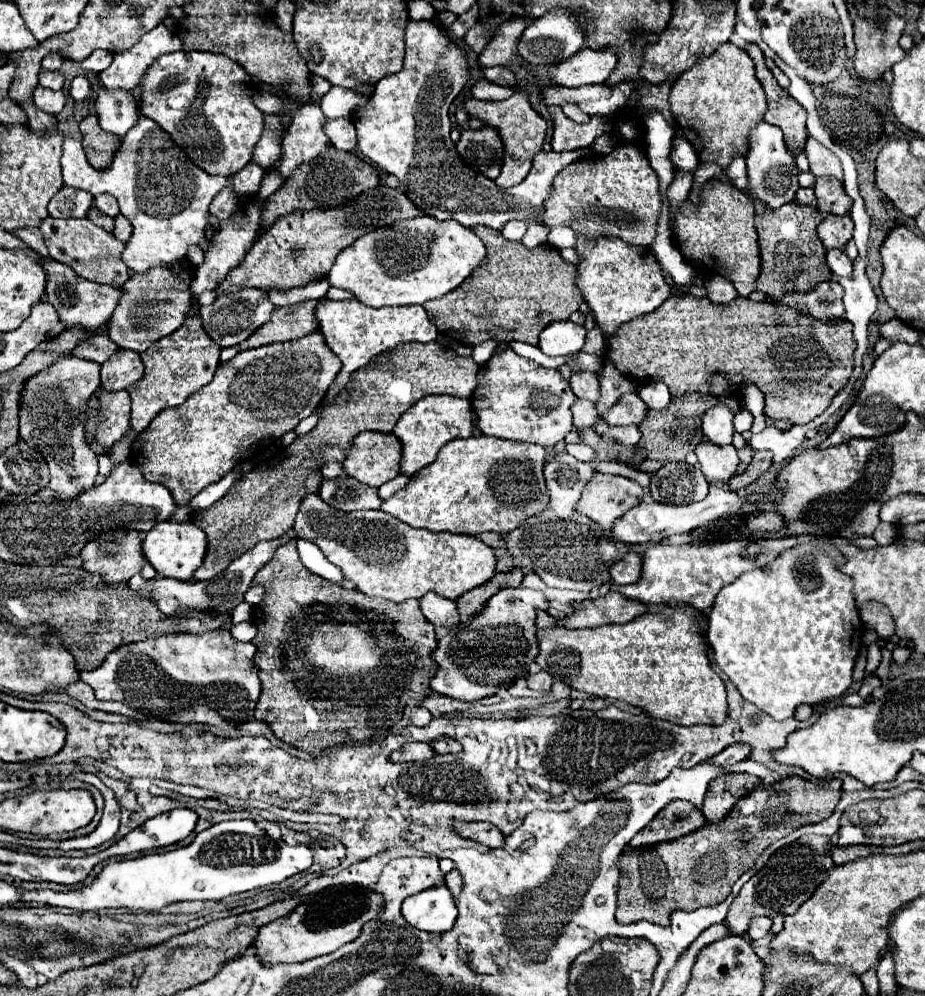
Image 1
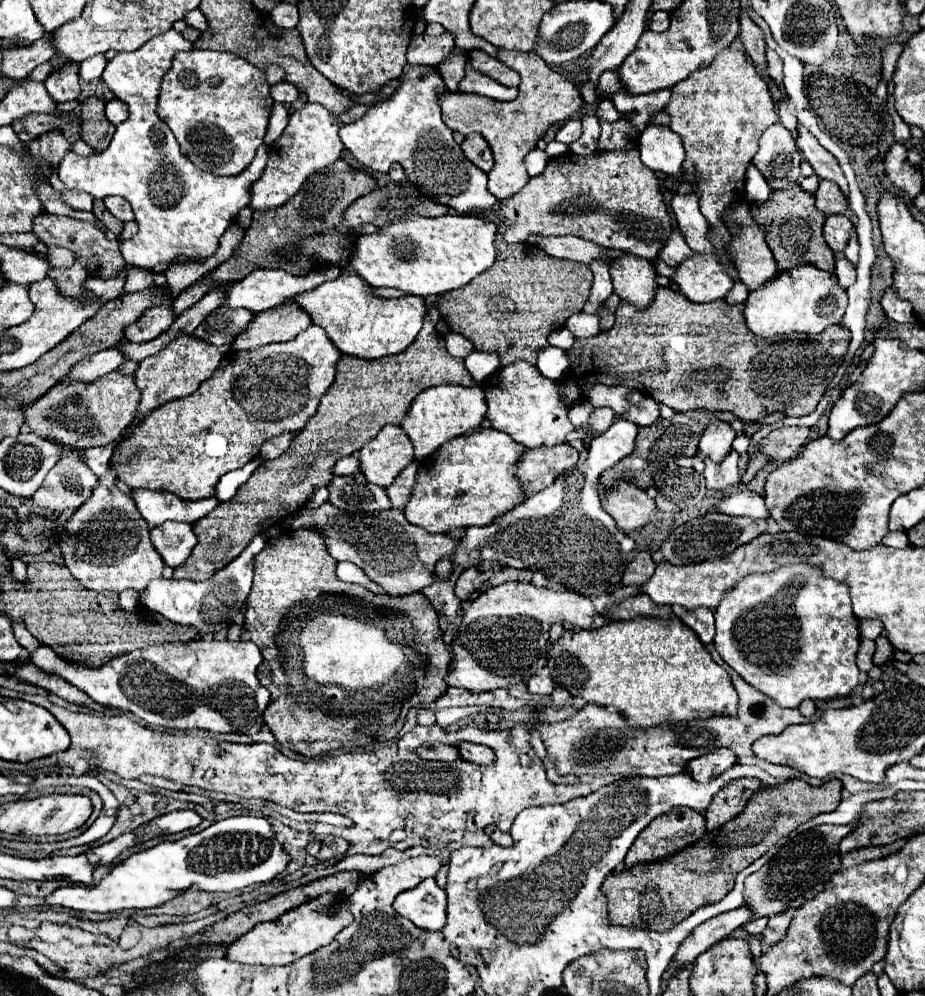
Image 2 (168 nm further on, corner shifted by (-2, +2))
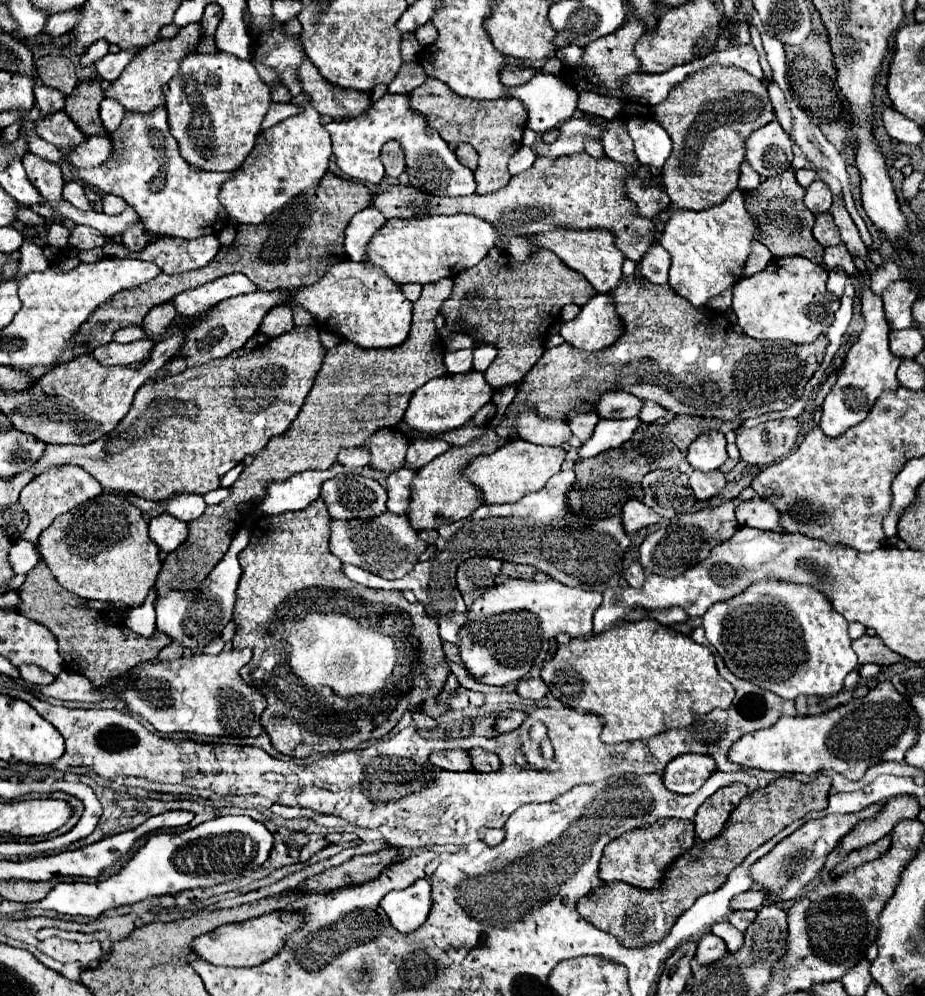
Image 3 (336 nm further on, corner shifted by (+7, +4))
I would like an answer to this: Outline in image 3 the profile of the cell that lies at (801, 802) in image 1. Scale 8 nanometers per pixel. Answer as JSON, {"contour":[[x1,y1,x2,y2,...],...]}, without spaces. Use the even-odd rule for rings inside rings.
{"contour":[[824,774,808,784,782,776,770,782,766,788,754,790,730,814,716,838,712,838,710,842,696,842,688,852,684,852,676,862,670,864,658,888,638,890,636,886,622,882,602,884,600,888,596,888,596,892,582,896,576,906,580,916,592,922,596,928,610,932,628,948,638,948,648,942,662,940,674,926,676,918,684,914,696,898,718,890,726,882,730,870,736,868,752,850,768,842,790,822,806,816,812,810,824,810,828,806,830,782,832,780]]}

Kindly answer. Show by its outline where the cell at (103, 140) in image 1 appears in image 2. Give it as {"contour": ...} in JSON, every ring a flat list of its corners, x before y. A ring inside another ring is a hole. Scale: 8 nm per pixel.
{"contour":[[97,96,87,98,81,104,81,138,97,152,105,150,115,134,115,126,105,118,105,102]]}

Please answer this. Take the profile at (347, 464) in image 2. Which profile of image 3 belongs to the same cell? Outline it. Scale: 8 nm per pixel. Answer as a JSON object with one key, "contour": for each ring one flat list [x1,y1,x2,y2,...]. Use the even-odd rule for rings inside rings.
{"contour":[[344,448,338,454,338,464,346,468,362,468,368,466,368,452,362,448]]}

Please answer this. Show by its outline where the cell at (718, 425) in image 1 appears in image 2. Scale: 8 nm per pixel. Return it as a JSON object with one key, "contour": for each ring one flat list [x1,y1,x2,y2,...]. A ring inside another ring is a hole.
{"contour":[[721,420,711,422,699,440,697,458,701,460,709,458,713,462,721,462,731,452,731,442,735,436,737,434,729,422,721,422]]}

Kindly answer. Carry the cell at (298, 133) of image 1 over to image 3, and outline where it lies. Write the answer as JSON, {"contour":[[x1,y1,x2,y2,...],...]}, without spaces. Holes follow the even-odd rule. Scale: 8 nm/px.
{"contour":[[304,93,293,97,291,103,304,105,302,112,260,132,250,156,244,160,240,170,236,170,236,178,220,188,220,202,226,206,228,216,238,224,264,222,266,216,282,208,300,192,316,188,328,170,332,142,320,122,320,114,312,108,310,97]]}

